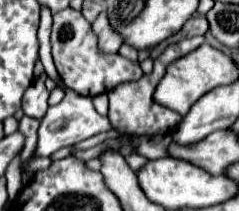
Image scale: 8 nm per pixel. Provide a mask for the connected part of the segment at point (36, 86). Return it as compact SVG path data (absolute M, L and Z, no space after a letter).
M43 72L40 78L25 91L25 97L23 97L23 113L27 117L33 117L33 119L43 119L45 113L47 113L47 99L49 99L49 91L45 89L45 79L47 74Z

